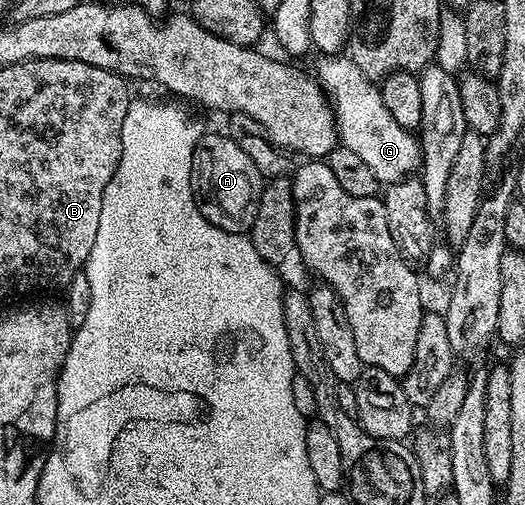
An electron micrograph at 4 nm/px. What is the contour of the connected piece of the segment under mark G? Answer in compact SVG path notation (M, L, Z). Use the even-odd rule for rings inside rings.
M322 56L317 59L318 74L317 81L326 91L334 108L334 121L338 123L338 137L341 145L350 146L352 152L358 153L372 168L379 184L398 182L401 178L411 177L420 166L420 142L411 131L405 130L396 120L392 120L392 112L384 108L382 91L369 78L356 68L356 64L348 56Z

